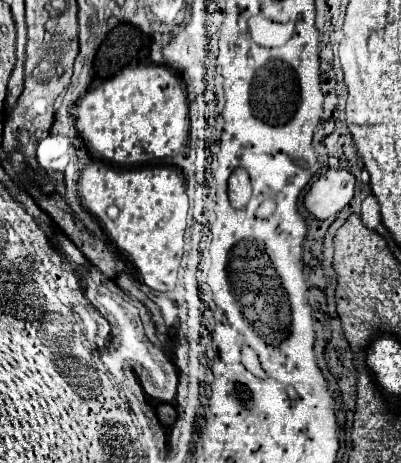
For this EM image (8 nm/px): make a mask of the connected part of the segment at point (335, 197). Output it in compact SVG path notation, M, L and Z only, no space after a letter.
M328 170L306 192L304 206L318 220L336 216L354 196L354 176L346 170Z

